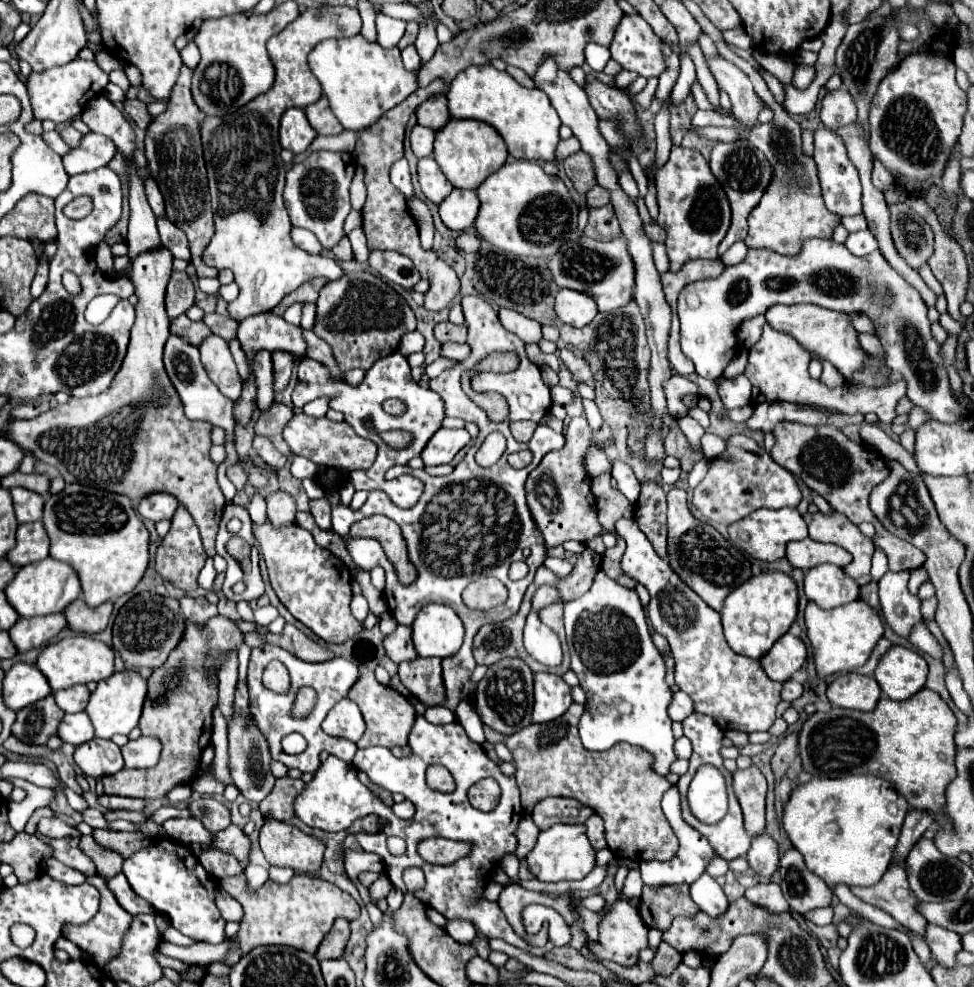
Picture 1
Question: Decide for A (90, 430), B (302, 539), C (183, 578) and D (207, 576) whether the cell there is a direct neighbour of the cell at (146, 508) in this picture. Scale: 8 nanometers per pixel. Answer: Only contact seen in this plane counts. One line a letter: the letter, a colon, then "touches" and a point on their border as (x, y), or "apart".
A: touches (160, 491)
B: apart
C: touches (174, 513)
D: apart

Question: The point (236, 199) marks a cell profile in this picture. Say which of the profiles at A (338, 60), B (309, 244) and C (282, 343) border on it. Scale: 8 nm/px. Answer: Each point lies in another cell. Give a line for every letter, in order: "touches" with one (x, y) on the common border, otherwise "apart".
A: touches (314, 47)
B: touches (301, 247)
C: touches (255, 313)

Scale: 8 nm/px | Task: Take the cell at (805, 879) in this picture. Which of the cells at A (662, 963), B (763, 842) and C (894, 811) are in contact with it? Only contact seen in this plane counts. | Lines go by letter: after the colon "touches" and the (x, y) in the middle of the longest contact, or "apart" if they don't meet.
A: apart
B: touches (777, 868)
C: touches (809, 869)

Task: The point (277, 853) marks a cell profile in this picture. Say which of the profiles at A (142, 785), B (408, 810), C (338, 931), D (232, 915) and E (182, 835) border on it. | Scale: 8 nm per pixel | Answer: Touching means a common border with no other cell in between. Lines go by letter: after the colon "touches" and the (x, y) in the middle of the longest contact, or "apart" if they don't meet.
A: apart
B: apart
C: apart
D: apart
E: apart

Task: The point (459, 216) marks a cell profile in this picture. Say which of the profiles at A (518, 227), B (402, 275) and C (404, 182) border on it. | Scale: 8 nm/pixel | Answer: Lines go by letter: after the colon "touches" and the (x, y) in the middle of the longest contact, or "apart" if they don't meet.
A: touches (478, 209)
B: apart
C: apart

